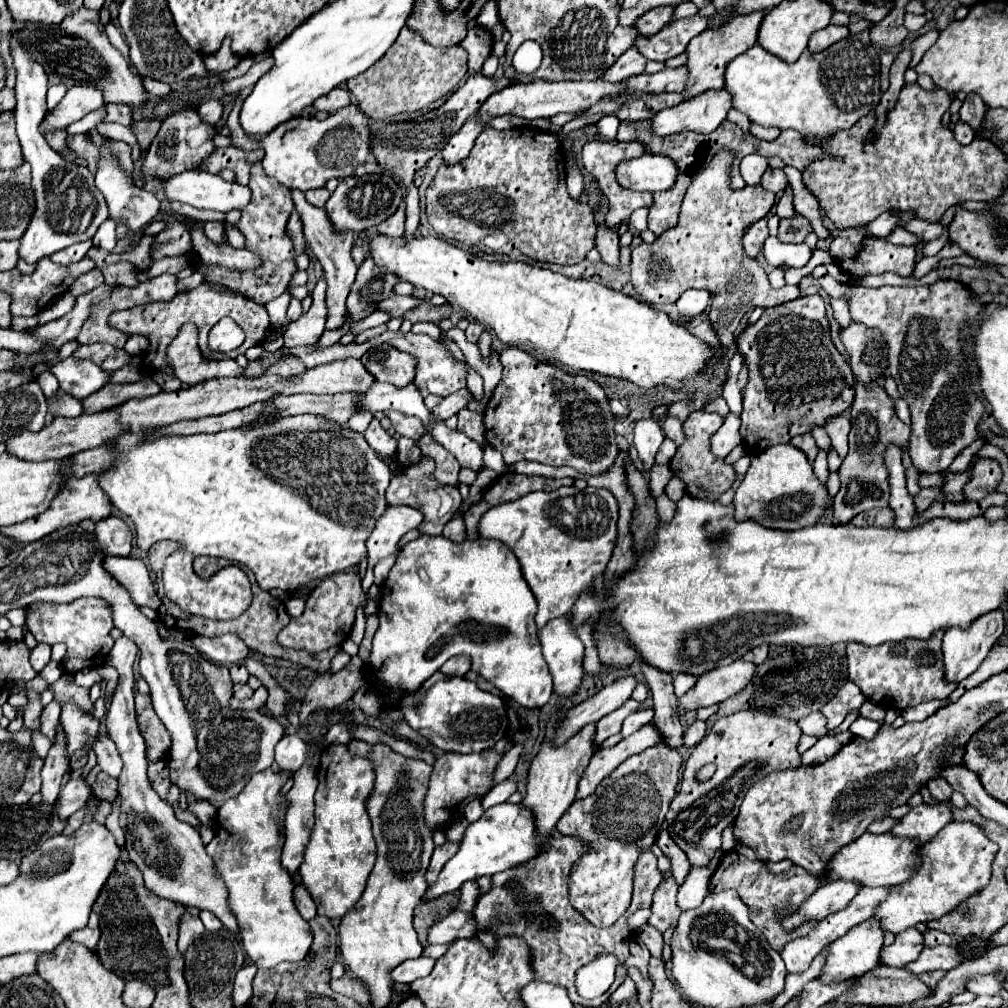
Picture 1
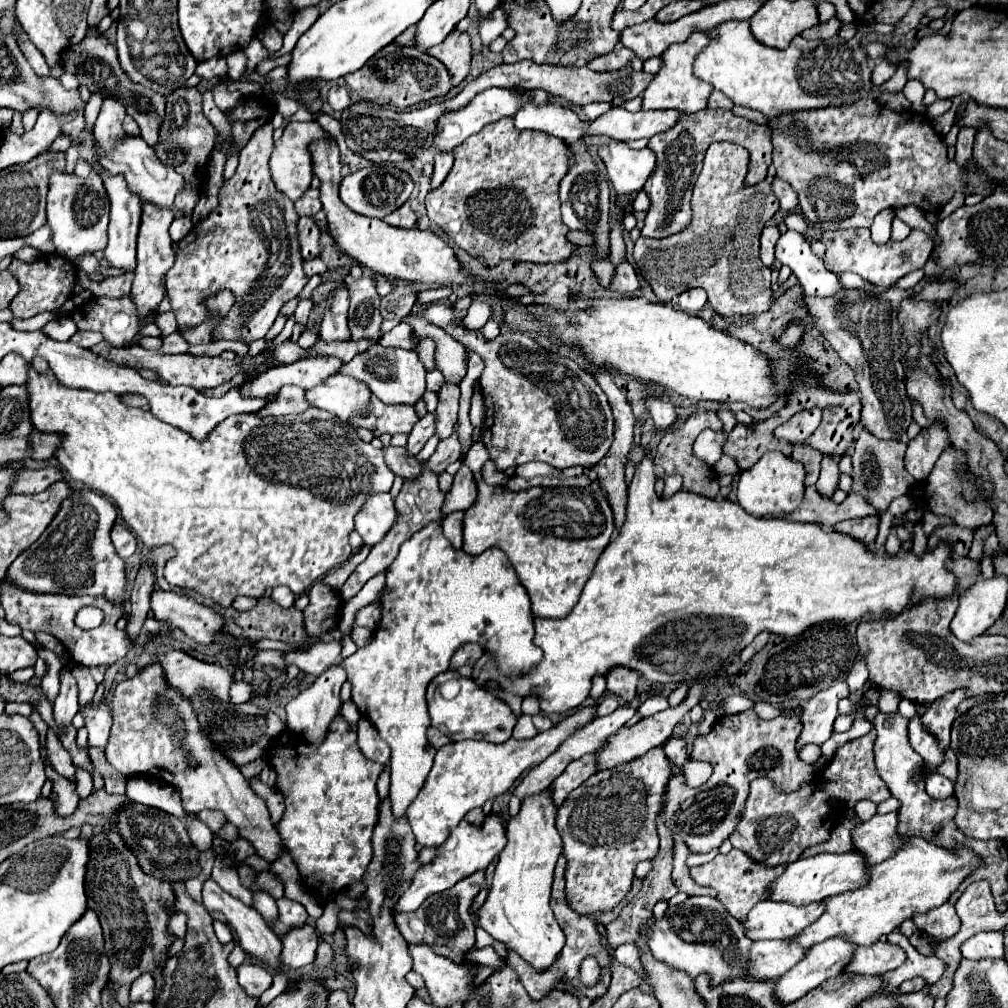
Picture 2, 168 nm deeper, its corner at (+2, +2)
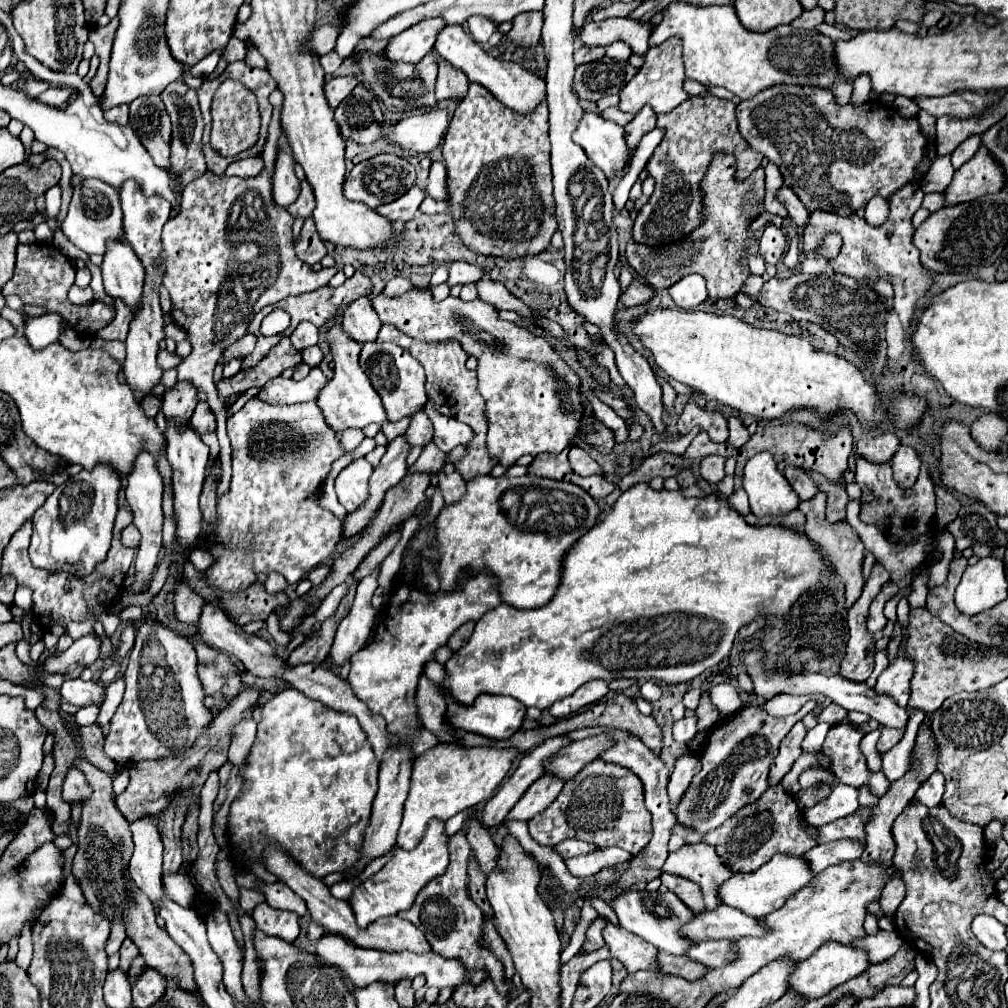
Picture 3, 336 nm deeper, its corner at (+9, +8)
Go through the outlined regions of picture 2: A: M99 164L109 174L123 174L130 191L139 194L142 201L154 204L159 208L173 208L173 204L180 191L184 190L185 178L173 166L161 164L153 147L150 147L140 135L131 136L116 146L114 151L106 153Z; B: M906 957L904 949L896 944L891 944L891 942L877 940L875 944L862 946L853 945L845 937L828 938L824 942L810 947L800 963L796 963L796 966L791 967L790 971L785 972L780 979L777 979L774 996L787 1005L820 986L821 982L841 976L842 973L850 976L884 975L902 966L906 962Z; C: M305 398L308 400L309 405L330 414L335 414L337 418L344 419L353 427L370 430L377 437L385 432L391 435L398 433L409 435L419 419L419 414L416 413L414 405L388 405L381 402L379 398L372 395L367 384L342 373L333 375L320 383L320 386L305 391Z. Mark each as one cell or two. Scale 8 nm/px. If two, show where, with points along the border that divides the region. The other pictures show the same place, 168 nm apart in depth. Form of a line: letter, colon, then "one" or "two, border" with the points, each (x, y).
A: one
B: two, border (856, 945), (852, 951), (852, 956), (844, 967), (844, 972)
C: two, border (372, 395), (368, 405), (368, 412), (366, 414), (355, 414), (349, 421)

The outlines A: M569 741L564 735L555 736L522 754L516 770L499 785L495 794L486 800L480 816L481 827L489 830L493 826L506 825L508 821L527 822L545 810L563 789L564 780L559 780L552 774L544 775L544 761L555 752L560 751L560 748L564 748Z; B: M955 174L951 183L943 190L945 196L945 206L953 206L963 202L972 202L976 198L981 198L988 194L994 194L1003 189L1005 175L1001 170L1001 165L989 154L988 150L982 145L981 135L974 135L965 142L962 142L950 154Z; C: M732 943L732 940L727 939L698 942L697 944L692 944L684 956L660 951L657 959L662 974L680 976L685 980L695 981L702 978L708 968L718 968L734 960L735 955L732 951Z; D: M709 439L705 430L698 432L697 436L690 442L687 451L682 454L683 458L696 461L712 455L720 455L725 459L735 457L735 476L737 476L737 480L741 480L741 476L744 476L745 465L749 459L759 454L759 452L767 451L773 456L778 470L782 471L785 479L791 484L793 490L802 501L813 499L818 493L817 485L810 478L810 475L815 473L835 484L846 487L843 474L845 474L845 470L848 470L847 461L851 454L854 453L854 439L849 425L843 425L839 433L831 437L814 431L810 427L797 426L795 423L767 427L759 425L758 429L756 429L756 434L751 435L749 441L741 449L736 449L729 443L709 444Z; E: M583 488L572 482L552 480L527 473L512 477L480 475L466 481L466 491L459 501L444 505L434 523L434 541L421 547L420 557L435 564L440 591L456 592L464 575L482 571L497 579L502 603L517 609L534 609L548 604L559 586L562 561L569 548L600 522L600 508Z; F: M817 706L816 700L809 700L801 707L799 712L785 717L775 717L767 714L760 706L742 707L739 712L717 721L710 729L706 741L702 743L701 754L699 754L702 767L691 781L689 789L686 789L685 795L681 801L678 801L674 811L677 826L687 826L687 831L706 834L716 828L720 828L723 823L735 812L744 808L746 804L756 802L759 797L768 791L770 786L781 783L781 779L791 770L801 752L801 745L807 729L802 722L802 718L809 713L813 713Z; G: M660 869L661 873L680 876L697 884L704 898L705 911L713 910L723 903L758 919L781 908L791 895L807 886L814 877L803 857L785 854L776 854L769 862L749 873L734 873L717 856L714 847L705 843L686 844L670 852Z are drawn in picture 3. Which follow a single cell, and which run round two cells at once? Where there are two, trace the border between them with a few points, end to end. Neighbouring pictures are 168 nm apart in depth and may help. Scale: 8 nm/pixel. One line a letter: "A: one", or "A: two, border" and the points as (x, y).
A: two, border (543, 775), (520, 796), (502, 823)
B: two, border (981, 144), (973, 155), (955, 170)
C: two, border (685, 955), (687, 958), (708, 967)
D: two, border (783, 471), (788, 465), (792, 465), (800, 467), (810, 474)
E: one
F: two, border (801, 721), (797, 721), (790, 728), (777, 748), (767, 774), (767, 780), (771, 785)
G: two, border (734, 874), (729, 876), (716, 889), (716, 896), (722, 902)

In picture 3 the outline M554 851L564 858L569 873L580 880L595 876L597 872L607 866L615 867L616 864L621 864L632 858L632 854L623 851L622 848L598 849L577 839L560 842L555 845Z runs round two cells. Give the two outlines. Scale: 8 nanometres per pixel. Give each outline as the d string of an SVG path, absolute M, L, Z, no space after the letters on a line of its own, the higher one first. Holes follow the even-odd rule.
M567 839L555 845L554 851L566 859L569 857L580 856L597 851L597 847L586 844L577 839Z
M610 847L605 849L597 849L597 851L564 859L565 865L569 873L578 879L595 876L597 872L607 868L607 866L615 867L632 858L632 854L625 852L622 848Z

